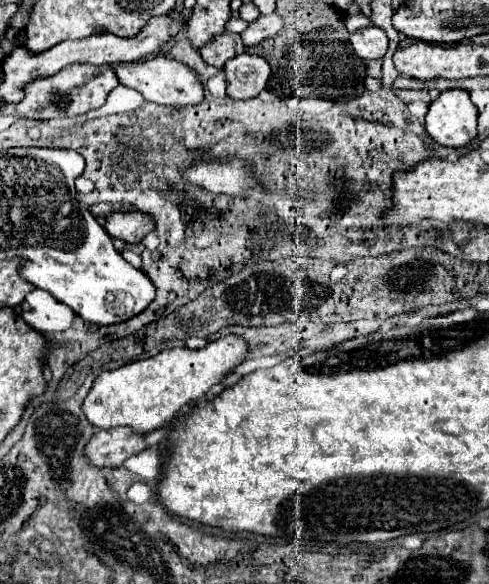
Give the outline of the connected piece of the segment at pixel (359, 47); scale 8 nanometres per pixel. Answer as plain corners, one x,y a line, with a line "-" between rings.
376,25
362,27
354,33
350,33
350,43
352,43
356,55
362,59
382,59
384,53
388,51
388,37

